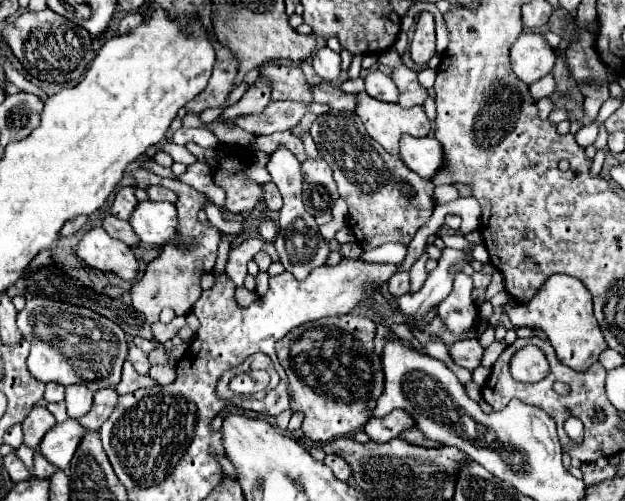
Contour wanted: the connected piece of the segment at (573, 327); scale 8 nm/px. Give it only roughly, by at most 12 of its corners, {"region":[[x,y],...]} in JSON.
{"region":[[555,274],[531,302],[505,306],[543,330],[557,358],[587,370],[607,348],[591,292]]}

